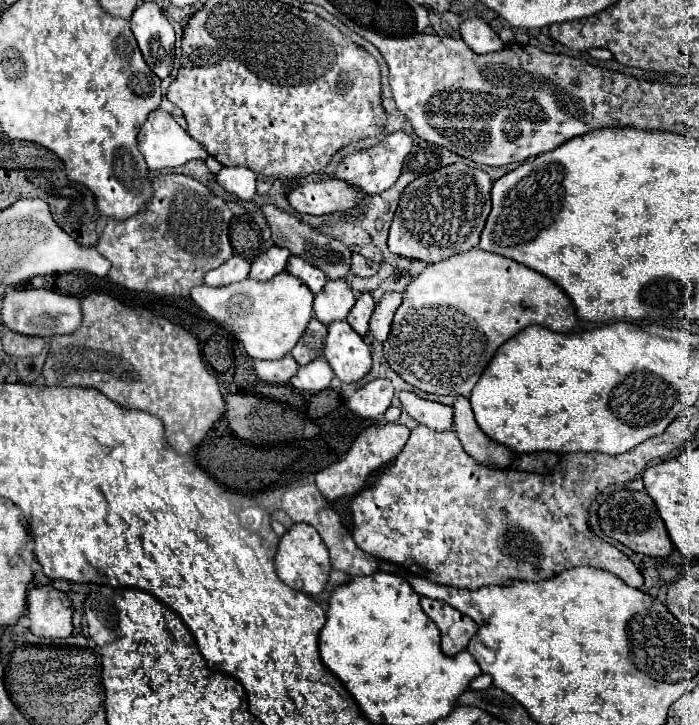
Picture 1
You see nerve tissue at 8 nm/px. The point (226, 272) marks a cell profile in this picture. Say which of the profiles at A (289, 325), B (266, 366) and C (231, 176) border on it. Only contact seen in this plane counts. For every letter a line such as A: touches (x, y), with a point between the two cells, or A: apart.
A: touches (226, 285)
B: apart
C: apart

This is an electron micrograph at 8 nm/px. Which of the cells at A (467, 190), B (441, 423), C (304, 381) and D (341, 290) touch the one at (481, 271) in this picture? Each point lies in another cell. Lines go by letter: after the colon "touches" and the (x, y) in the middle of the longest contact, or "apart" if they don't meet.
A: touches (452, 255)
B: touches (453, 418)
C: apart
D: apart

